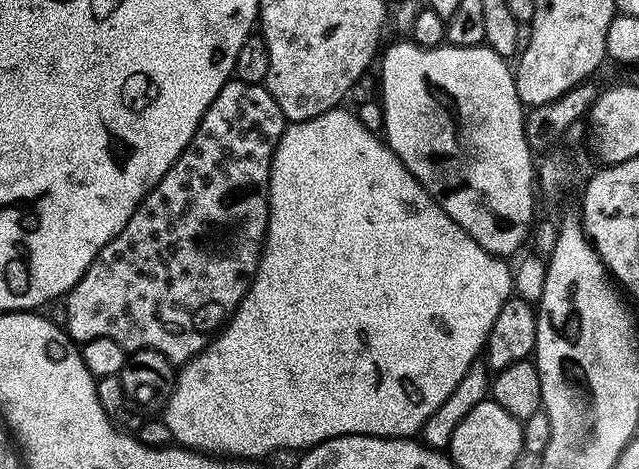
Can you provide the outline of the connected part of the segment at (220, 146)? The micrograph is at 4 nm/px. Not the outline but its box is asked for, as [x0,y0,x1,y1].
[65,77,285,365]

